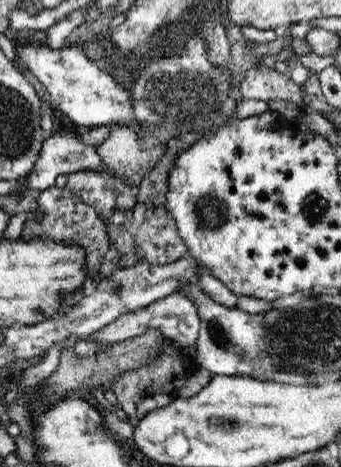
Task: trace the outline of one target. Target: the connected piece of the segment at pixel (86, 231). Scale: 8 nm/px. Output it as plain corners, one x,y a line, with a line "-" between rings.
50,186
47,190
38,192
37,195
38,210
28,214
29,218
22,228
22,235
25,238
26,236
45,236
45,238
52,238
55,242
81,244
88,250
88,258
86,258
88,265
100,266
112,247
108,239
108,229
95,209
77,198
67,186
64,188

